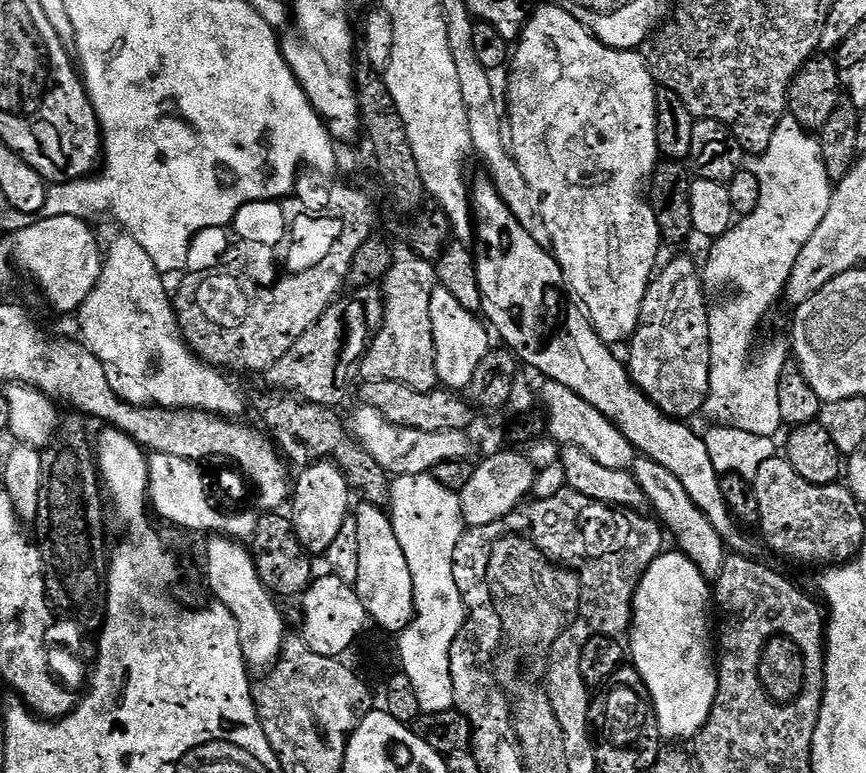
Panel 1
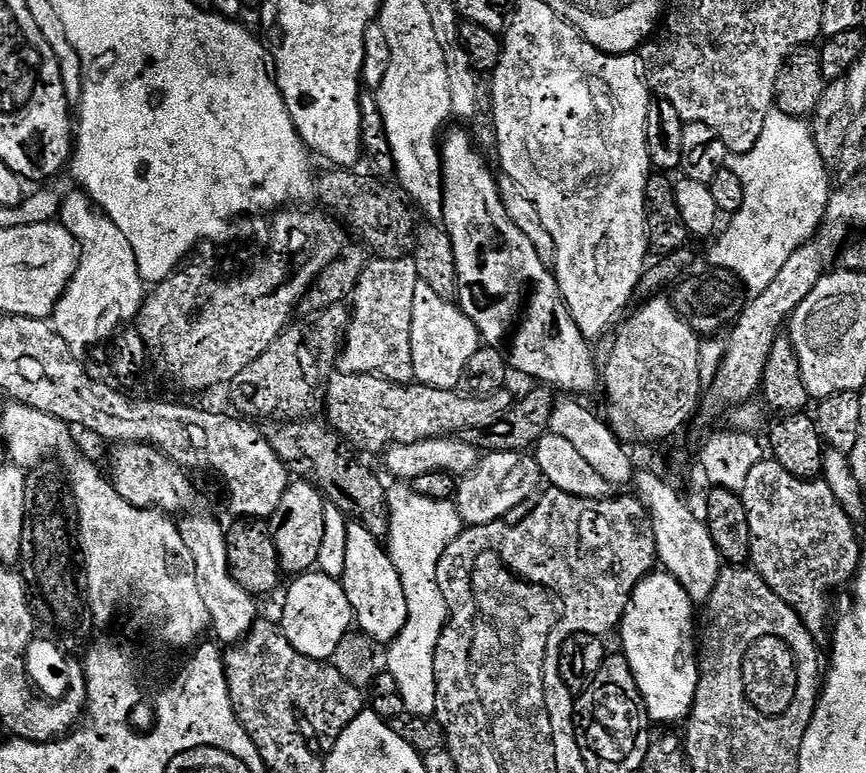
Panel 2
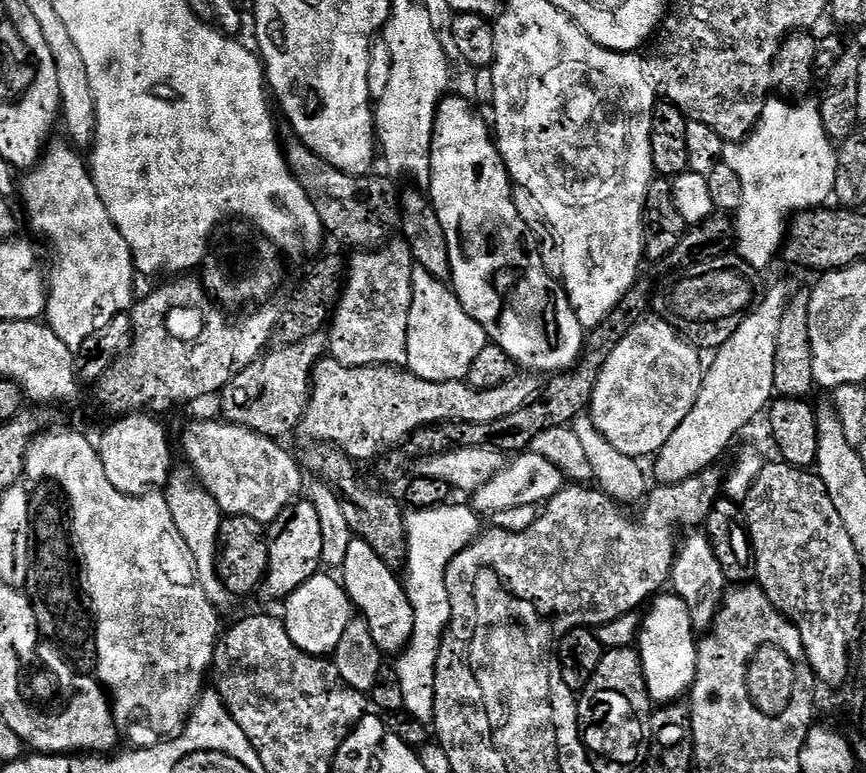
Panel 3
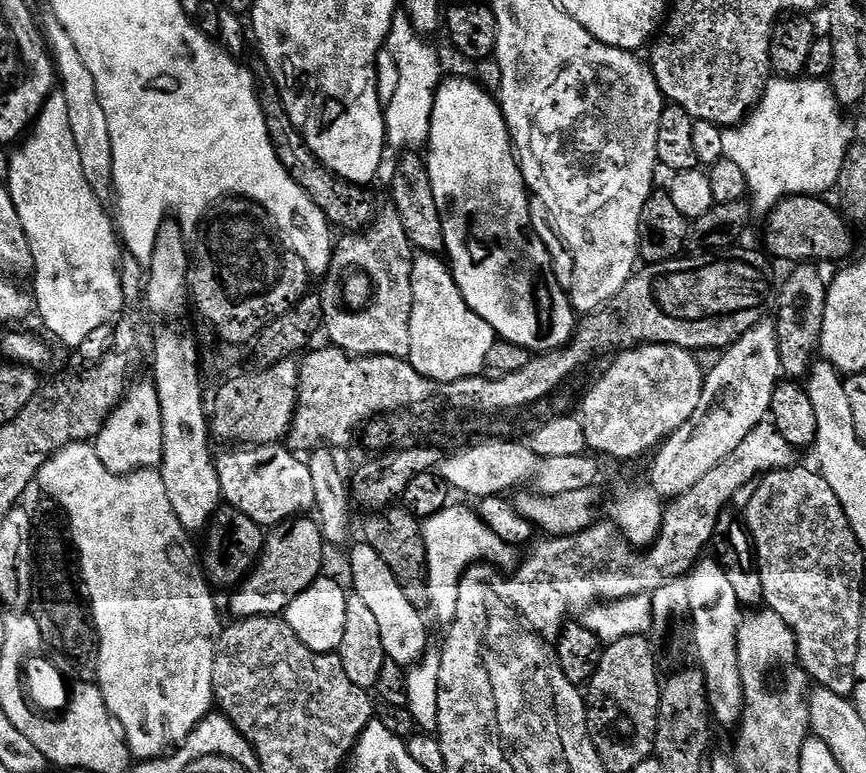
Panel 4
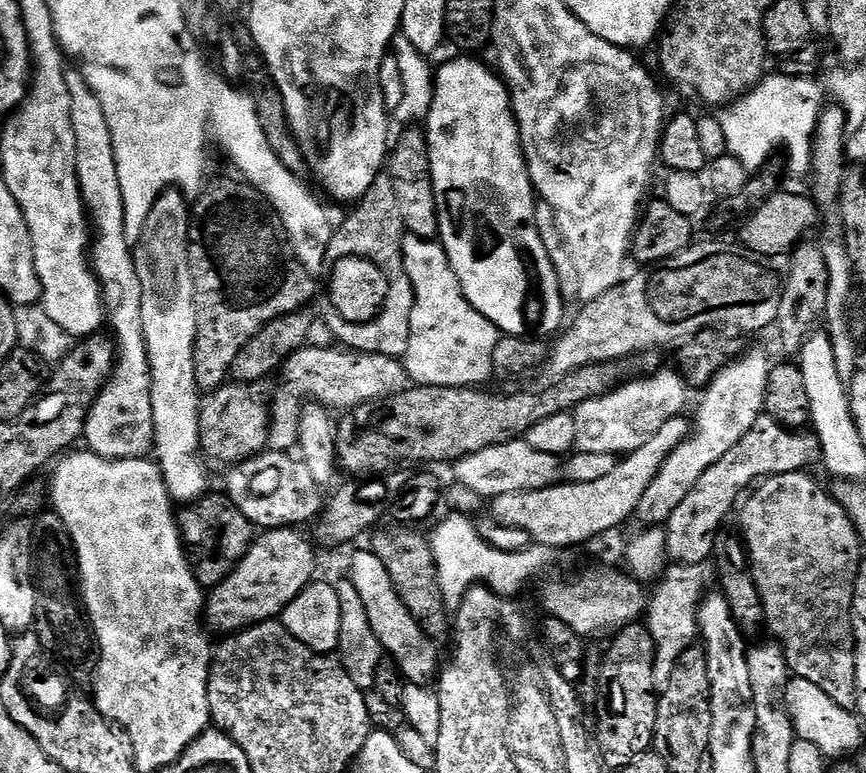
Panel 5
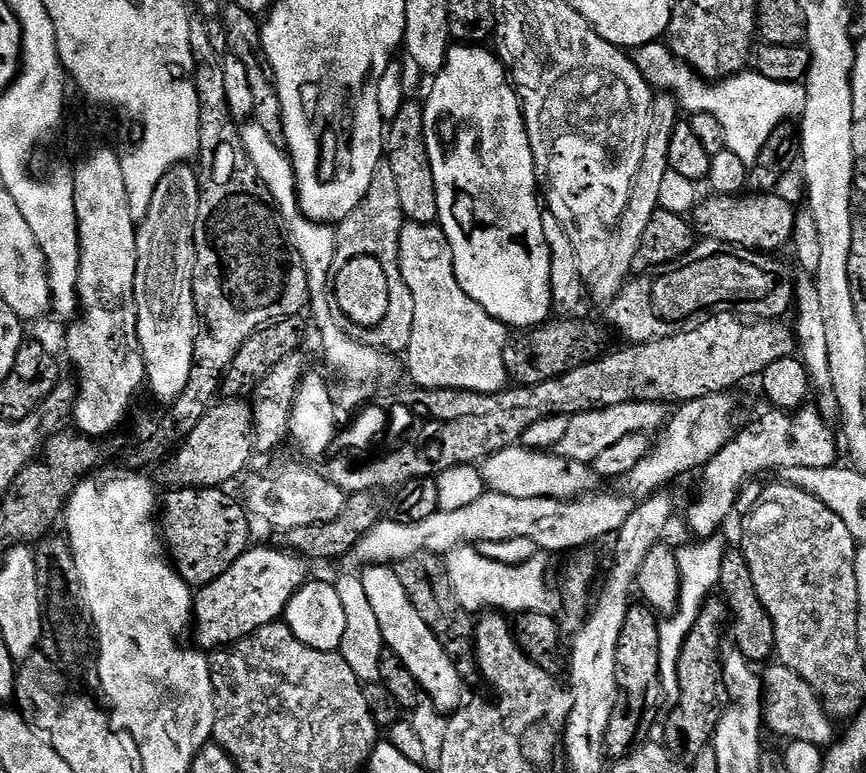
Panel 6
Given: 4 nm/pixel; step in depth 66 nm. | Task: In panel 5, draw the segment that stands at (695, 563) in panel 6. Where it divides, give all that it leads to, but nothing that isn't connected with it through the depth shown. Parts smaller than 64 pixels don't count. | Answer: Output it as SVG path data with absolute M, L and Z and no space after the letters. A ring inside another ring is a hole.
M673 563L669 565L662 579L655 585L655 592L651 593L647 603L647 611L644 618L645 625L655 644L654 680L657 684L667 684L673 674L674 666L678 658L686 649L693 647L699 635L698 628L698 607L704 598L707 590L711 587L715 579L715 571L709 563L686 565Z

